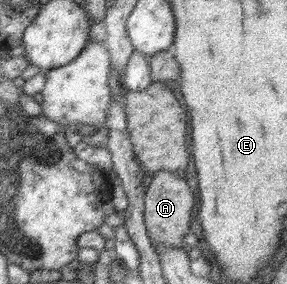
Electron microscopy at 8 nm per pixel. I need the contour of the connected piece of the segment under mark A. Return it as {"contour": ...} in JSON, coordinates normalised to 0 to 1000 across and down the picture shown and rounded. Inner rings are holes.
{"contour":[[[589,599],[540,606],[533,630],[505,673],[505,796],[533,859],[620,870],[645,863],[641,831],[662,810],[662,775],[683,732],[683,690],[669,680],[648,630]]]}

